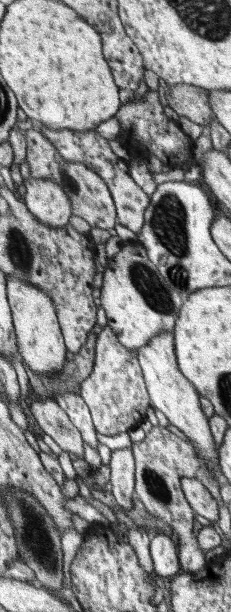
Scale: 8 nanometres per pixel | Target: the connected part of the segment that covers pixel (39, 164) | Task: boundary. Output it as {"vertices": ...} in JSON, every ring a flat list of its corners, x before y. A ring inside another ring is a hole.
{"vertices":[[26,130,28,141,27,162,30,166,30,176,44,180,51,180,63,186,66,194,72,199,73,214,87,220,94,228,103,228,113,232,117,223,117,206,113,194,107,182,97,173,96,170,82,164,81,162,68,162,54,143,38,130]]}

